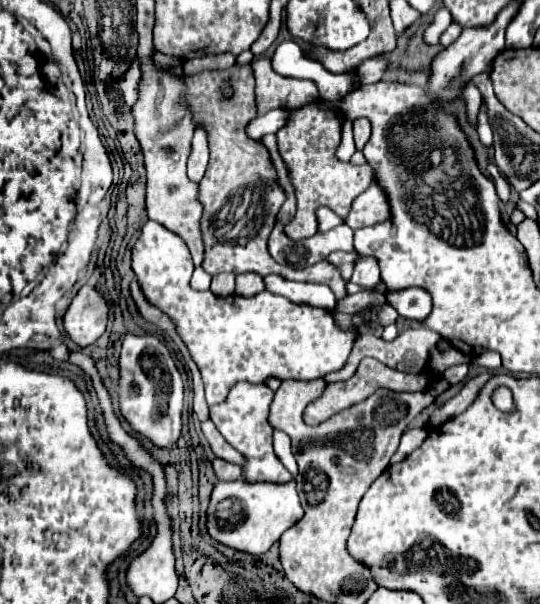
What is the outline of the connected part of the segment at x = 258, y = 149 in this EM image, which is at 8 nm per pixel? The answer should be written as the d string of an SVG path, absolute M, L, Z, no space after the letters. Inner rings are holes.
M234 64L228 70L204 70L192 78L188 78L186 84L188 84L188 98L190 98L188 102L194 108L194 120L206 122L208 142L210 142L210 164L208 164L208 170L206 170L202 182L200 182L200 202L204 204L202 236L204 236L204 246L206 246L202 268L212 276L220 274L220 272L234 272L234 274L256 272L260 276L280 274L288 280L320 282L320 284L330 286L332 292L336 294L336 300L340 302L344 296L348 296L348 292L346 292L346 280L340 276L340 270L334 264L318 262L314 266L294 270L290 266L278 264L268 252L268 236L270 236L270 230L274 228L274 218L276 218L282 202L286 200L286 194L276 180L278 174L276 174L274 164L270 160L268 148L260 140L252 140L246 134L246 126L258 116L256 92L254 92L256 82L254 82L254 72L250 70L250 64L244 64L244 66ZM224 84L232 86L230 98L224 98L224 94L222 94Z

